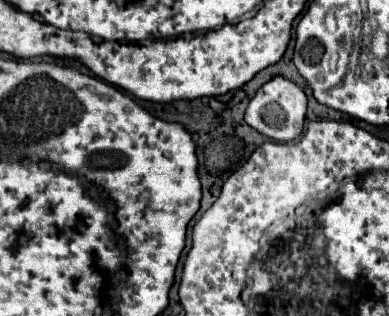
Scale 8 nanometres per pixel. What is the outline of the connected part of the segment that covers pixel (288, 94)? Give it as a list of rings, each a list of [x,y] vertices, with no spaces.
[[[275,76],[267,84],[263,84],[255,96],[251,98],[247,112],[245,112],[245,122],[255,128],[259,134],[277,140],[277,142],[291,142],[303,132],[305,124],[305,112],[307,112],[307,96],[305,92],[291,80],[283,76]]]

